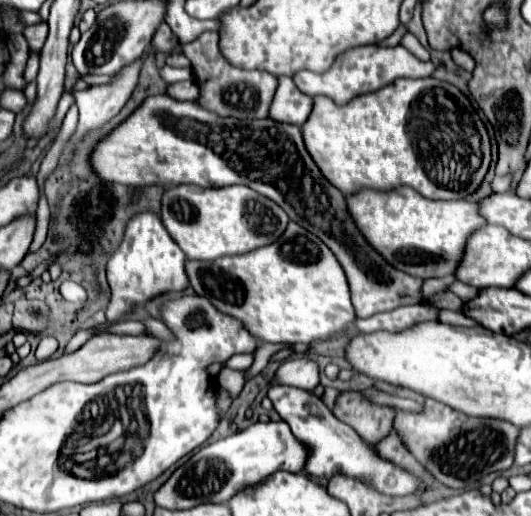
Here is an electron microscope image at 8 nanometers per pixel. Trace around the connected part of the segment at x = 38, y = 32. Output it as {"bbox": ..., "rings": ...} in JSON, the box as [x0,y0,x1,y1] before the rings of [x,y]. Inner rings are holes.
{"bbox":[24,23,48,51],"rings":[[[38,23],[38,25],[32,25],[32,27],[26,27],[24,29],[24,37],[30,45],[32,51],[42,51],[44,43],[46,43],[46,35],[48,35],[48,25],[46,23]]]}

